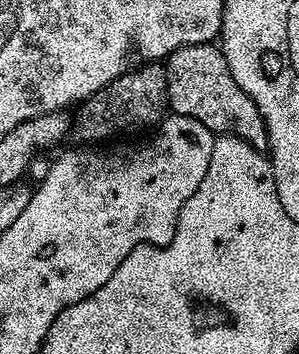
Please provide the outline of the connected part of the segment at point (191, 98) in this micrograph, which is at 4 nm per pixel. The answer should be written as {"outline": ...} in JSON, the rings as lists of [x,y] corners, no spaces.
{"outline":[[[212,43],[186,45],[168,56],[164,72],[168,82],[168,106],[175,114],[202,121],[213,136],[224,137],[229,134],[227,131],[233,131],[252,147],[268,147],[268,130],[262,113],[258,113],[258,105],[254,105],[238,81],[234,81],[234,73],[230,73],[230,65],[226,65],[219,46]]]}

